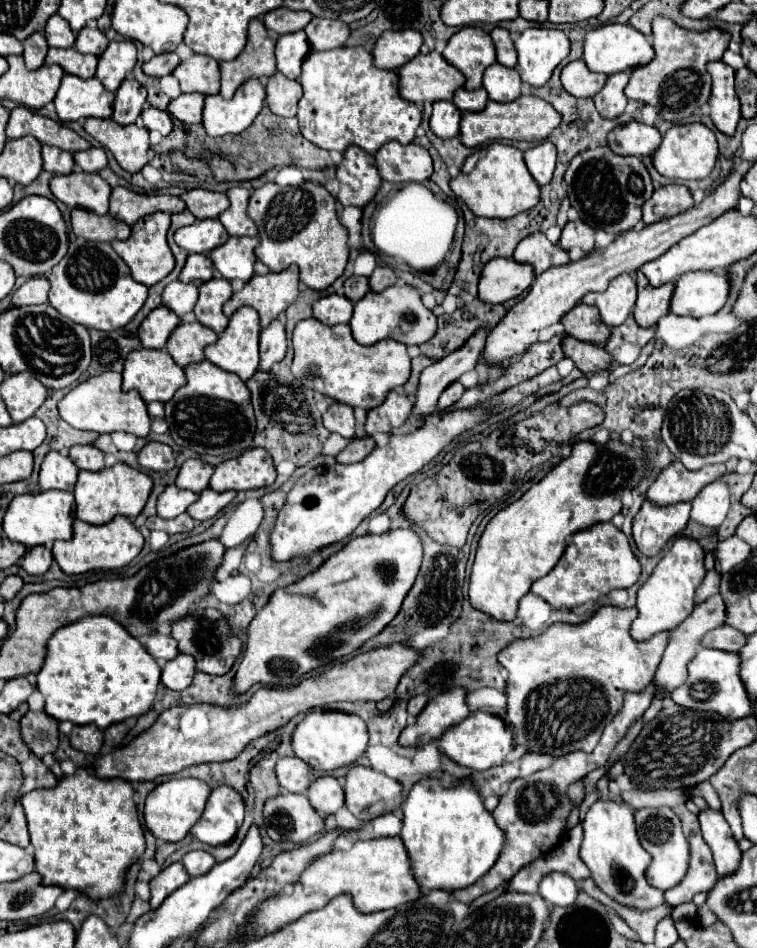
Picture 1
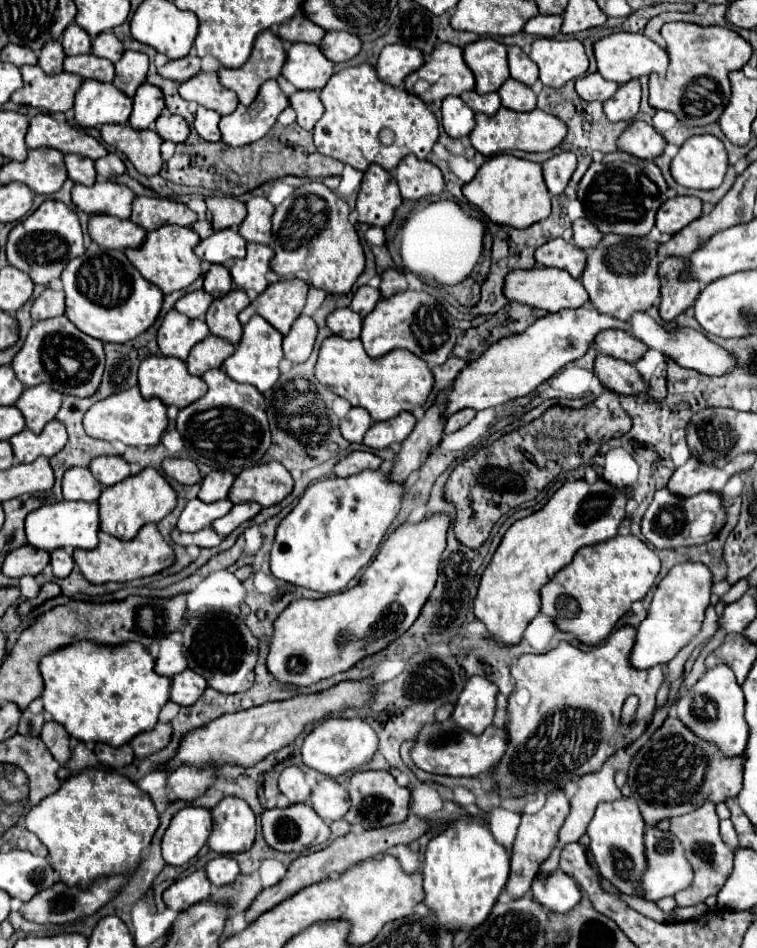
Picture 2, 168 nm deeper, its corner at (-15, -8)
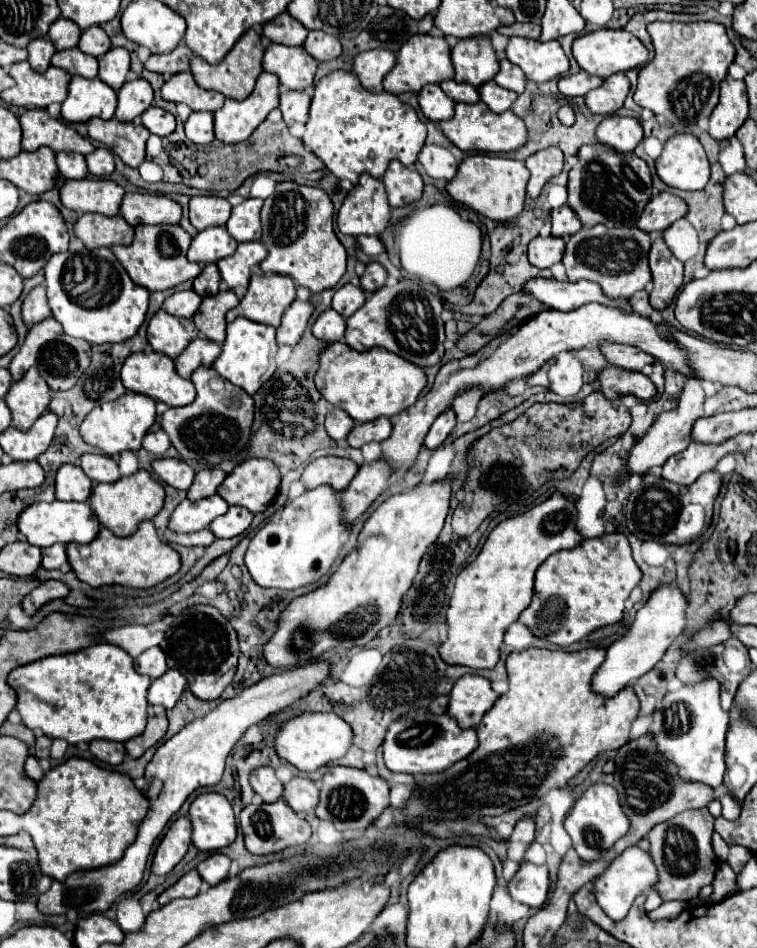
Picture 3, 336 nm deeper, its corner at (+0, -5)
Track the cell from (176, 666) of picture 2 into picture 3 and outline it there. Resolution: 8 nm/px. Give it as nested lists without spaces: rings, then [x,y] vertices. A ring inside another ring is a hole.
[[[150,647],[144,653],[140,653],[134,659],[134,669],[140,675],[148,675],[150,679],[158,679],[160,675],[164,675],[168,667],[166,667],[166,657],[164,657],[162,649],[160,647]]]

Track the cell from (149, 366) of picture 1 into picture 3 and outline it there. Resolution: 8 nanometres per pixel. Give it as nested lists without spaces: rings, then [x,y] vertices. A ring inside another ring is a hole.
[[[152,351],[152,353],[132,353],[122,365],[122,383],[128,391],[148,395],[154,401],[164,401],[168,407],[190,405],[196,397],[192,381],[178,377],[178,373],[174,369],[174,361],[168,355],[156,353],[156,351]]]

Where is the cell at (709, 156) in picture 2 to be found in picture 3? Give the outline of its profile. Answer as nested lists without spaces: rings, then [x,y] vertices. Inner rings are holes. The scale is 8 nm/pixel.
[[[674,135],[664,143],[662,155],[656,159],[656,173],[668,187],[698,191],[710,179],[710,163],[694,135]]]

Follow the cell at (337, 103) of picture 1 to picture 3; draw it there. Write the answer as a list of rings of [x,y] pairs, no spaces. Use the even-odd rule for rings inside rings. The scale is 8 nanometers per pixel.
[[[332,71],[324,79],[320,79],[320,83],[314,89],[314,97],[310,105],[310,119],[306,123],[302,141],[318,159],[322,159],[328,171],[332,171],[338,179],[348,179],[352,185],[356,185],[362,173],[368,173],[374,179],[382,179],[392,159],[398,159],[406,167],[414,165],[426,141],[426,125],[418,119],[418,115],[410,115],[410,107],[402,103],[396,95],[390,95],[386,91],[368,93],[360,85],[354,73]]]

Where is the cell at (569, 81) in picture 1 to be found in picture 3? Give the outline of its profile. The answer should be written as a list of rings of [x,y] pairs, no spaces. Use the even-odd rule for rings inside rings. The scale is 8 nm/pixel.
[[[578,71],[576,75],[568,75],[568,77],[562,77],[558,81],[558,89],[566,97],[586,95],[588,91],[592,91],[592,89],[596,89],[600,85],[602,85],[602,79],[600,77],[594,77],[594,75],[588,75],[586,71]]]

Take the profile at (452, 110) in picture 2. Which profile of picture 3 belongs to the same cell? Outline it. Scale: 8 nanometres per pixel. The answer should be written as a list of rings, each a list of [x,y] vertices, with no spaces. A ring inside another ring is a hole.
[[[438,85],[422,87],[418,93],[418,105],[422,113],[434,123],[450,119],[454,113],[454,101]]]

